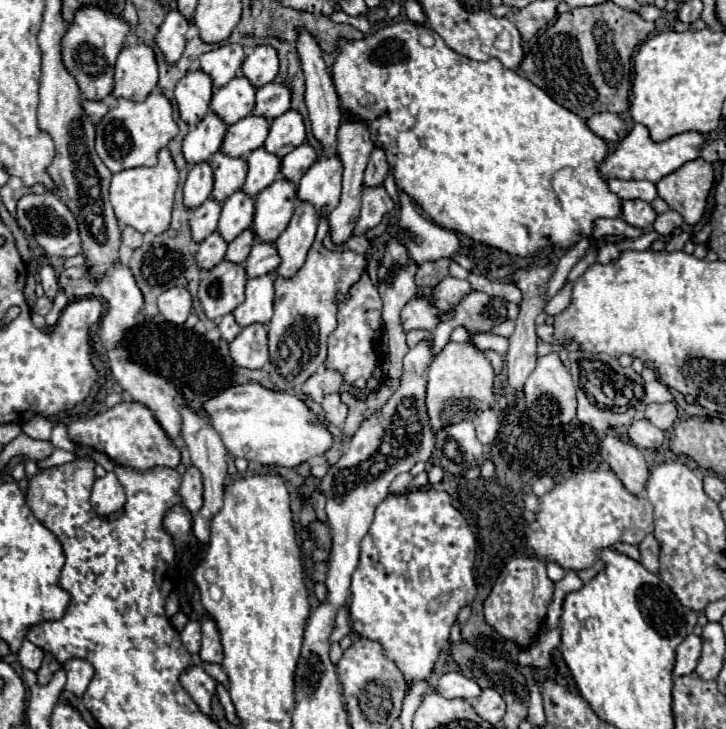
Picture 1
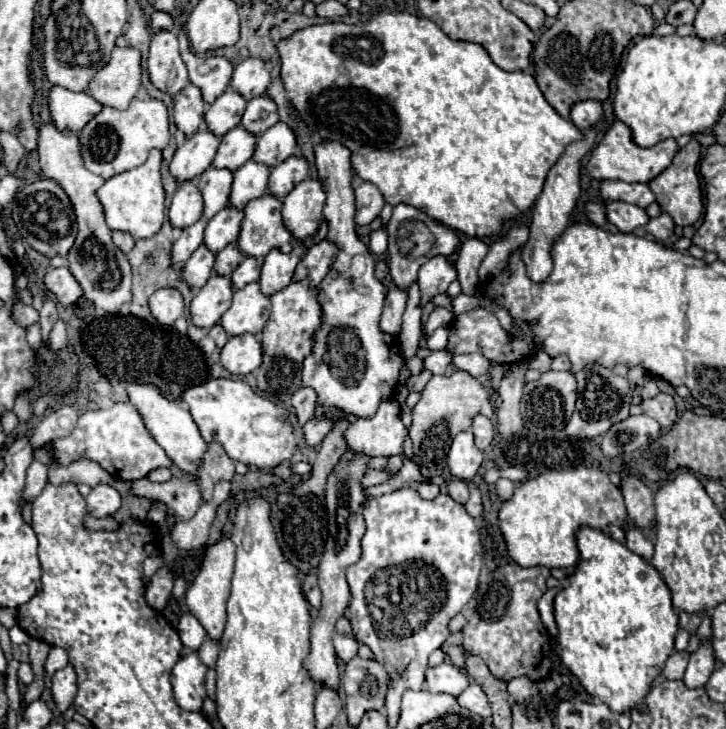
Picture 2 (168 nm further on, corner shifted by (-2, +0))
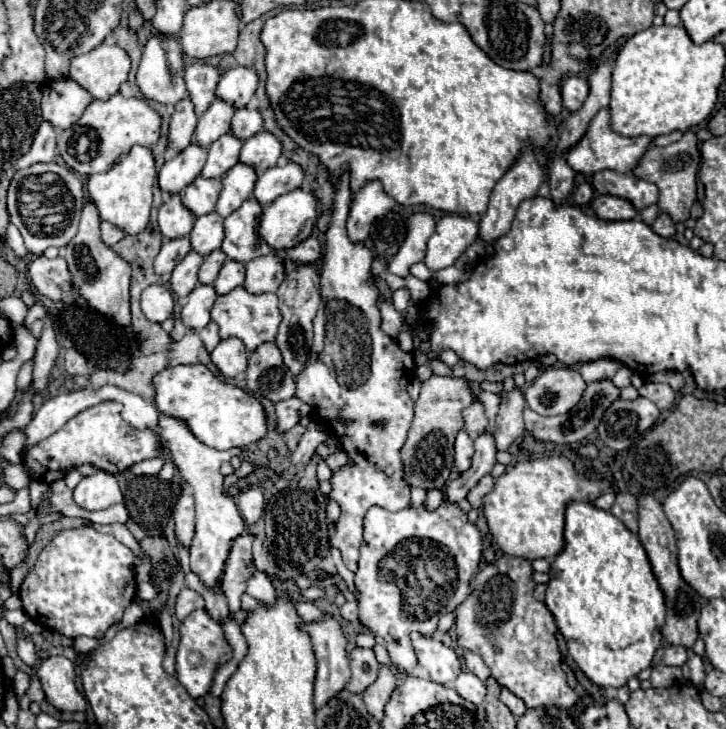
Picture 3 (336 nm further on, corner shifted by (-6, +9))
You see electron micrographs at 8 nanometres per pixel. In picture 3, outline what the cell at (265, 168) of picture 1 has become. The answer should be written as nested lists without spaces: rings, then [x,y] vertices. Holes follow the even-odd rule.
[[[244,163],[234,165],[234,169],[230,169],[230,173],[226,173],[222,179],[224,189],[216,203],[216,211],[222,217],[228,217],[230,213],[234,213],[246,199],[250,199],[256,179],[258,175],[254,167],[244,165]]]

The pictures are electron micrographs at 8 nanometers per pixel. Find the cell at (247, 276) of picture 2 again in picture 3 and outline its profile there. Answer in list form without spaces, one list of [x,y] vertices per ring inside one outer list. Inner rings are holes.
[[[228,259],[218,275],[218,279],[214,281],[214,289],[218,295],[224,295],[228,291],[232,291],[234,287],[242,285],[246,279],[246,267],[244,263],[240,261],[234,261],[234,259]]]

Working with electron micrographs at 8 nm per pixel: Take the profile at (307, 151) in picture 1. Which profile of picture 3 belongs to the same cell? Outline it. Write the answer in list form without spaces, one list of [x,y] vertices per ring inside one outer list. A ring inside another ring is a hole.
[[[286,163],[282,167],[274,165],[266,173],[262,173],[256,181],[254,187],[254,197],[262,203],[268,205],[282,193],[288,193],[290,189],[300,187],[304,181],[304,171],[298,163]]]

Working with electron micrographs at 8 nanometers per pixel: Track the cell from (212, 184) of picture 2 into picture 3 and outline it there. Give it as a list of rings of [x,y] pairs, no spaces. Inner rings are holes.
[[[196,177],[186,189],[184,189],[184,205],[196,215],[206,215],[210,211],[214,211],[216,201],[220,197],[222,191],[222,181],[220,179],[204,179],[204,177]]]

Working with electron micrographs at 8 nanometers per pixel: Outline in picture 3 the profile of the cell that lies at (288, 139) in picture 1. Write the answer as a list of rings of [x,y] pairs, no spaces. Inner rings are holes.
[[[260,131],[254,137],[246,139],[242,145],[242,153],[240,153],[240,163],[252,165],[258,173],[274,167],[276,161],[282,155],[282,143],[276,135],[268,133],[268,131]]]

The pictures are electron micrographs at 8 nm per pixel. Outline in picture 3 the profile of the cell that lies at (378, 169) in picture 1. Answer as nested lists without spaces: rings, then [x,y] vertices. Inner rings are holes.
[[[368,181],[358,193],[352,203],[350,215],[348,215],[348,235],[352,241],[364,241],[370,235],[372,223],[386,215],[394,207],[394,199],[384,193],[384,187],[380,181]]]

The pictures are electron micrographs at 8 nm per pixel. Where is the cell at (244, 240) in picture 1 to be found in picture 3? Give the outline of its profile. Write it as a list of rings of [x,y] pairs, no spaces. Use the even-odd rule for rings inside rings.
[[[222,249],[212,251],[212,253],[206,257],[206,261],[204,261],[202,269],[198,271],[198,279],[200,279],[200,283],[212,285],[212,283],[216,281],[218,273],[220,273],[220,269],[222,269],[224,261],[226,261],[226,253],[222,253]]]

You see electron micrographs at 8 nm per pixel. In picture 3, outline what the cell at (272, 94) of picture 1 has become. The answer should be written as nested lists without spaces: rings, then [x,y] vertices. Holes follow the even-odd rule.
[[[250,107],[236,109],[236,113],[232,117],[232,133],[238,139],[244,141],[244,139],[252,137],[254,133],[262,131],[262,127],[264,127],[264,119],[258,109],[250,109]]]

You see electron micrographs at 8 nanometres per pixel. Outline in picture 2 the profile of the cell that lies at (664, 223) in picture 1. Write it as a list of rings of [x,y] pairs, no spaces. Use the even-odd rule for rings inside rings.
[[[662,212],[660,216],[650,218],[650,222],[644,226],[644,230],[646,230],[654,240],[666,242],[666,240],[674,234],[674,222],[672,222],[672,218],[670,218],[666,212]]]

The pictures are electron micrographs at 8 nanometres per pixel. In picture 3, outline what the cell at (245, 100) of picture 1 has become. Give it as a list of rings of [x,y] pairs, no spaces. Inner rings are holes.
[[[216,99],[198,119],[198,127],[196,127],[198,145],[208,147],[212,141],[228,133],[234,113],[236,113],[234,105],[230,105],[228,101]]]

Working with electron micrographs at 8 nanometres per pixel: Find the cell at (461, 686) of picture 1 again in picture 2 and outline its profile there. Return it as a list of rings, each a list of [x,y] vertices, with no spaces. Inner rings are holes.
[[[444,662],[438,666],[428,666],[426,670],[426,688],[430,692],[444,692],[458,696],[466,686],[468,686],[466,674],[454,664]]]

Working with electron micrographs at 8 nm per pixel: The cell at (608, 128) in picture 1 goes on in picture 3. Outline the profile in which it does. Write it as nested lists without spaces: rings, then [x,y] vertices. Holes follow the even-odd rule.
[[[566,77],[566,81],[562,81],[562,99],[564,99],[564,107],[568,111],[578,111],[584,103],[584,99],[588,97],[588,81],[582,77]]]

